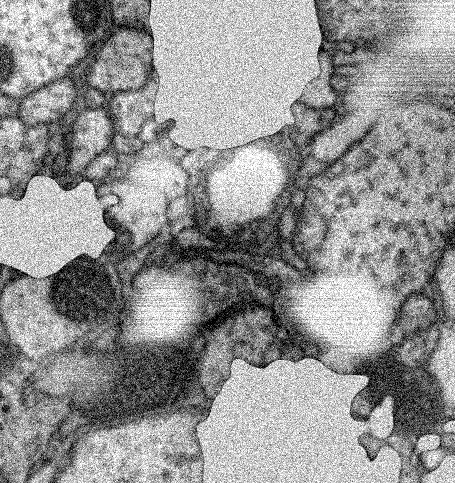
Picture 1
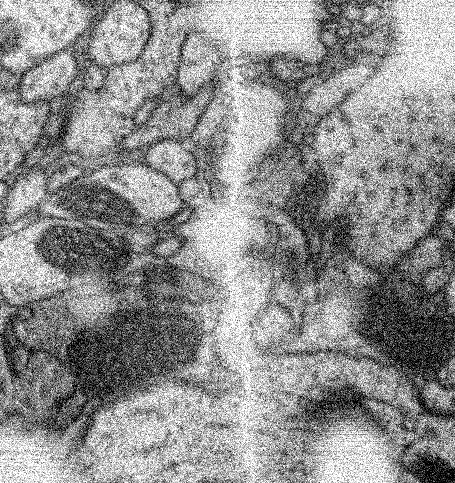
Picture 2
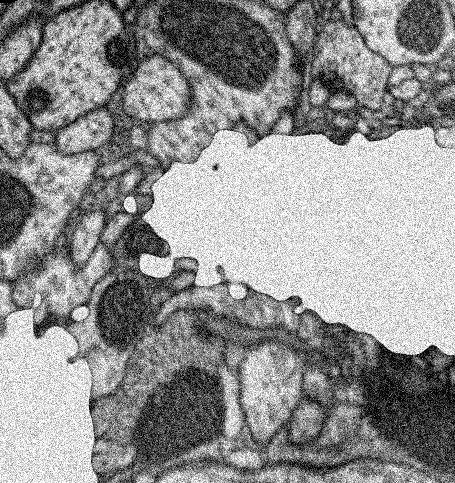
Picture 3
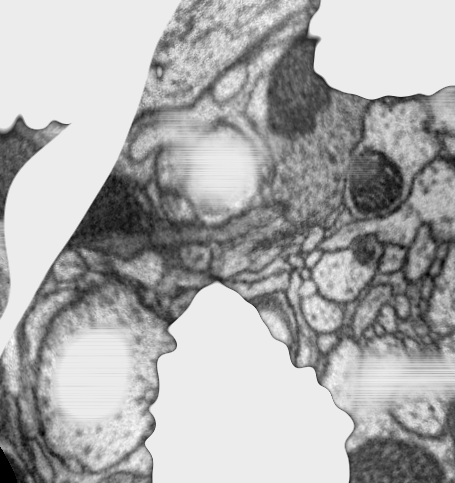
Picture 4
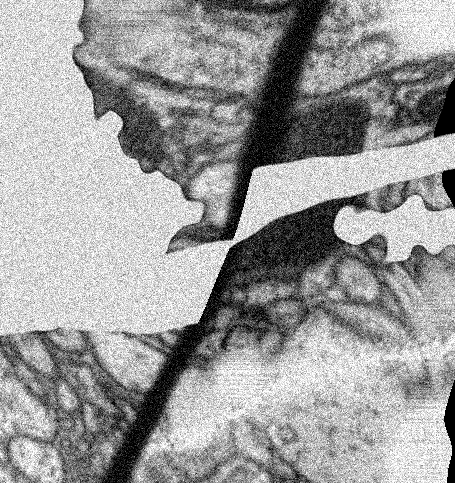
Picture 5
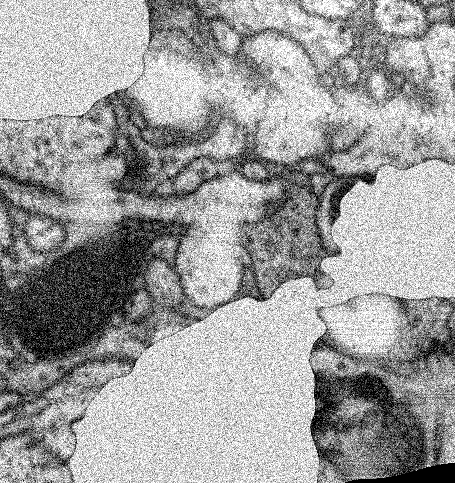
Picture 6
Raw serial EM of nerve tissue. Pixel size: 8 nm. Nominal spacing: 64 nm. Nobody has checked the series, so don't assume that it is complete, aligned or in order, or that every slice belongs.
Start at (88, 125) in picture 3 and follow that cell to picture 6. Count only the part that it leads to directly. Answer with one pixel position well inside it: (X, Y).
(395, 16)

